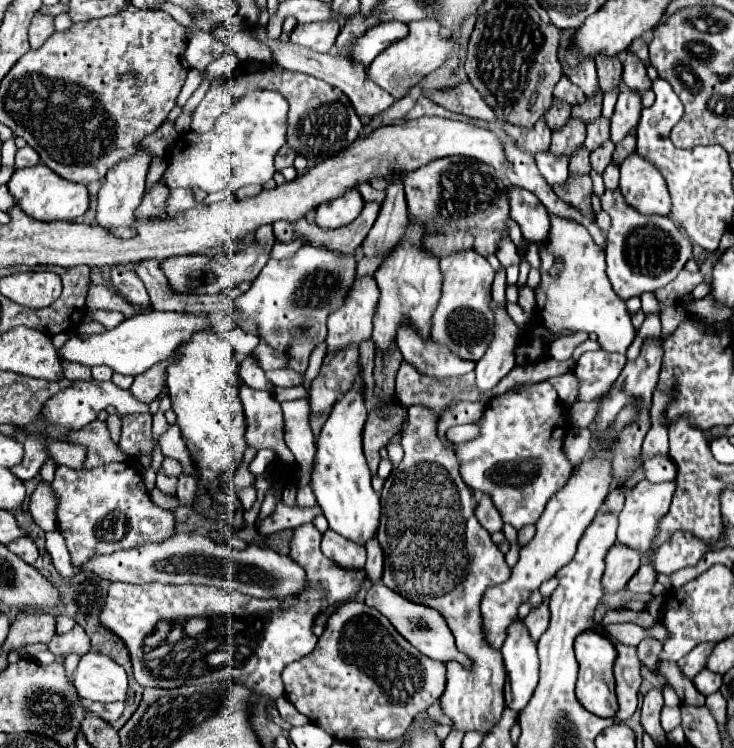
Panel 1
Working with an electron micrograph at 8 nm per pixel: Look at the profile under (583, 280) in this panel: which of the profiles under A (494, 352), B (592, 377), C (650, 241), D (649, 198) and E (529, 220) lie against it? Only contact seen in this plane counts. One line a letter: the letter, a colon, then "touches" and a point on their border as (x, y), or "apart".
A: touches (516, 348)
B: touches (613, 351)
C: touches (609, 278)
D: apart
E: touches (548, 230)

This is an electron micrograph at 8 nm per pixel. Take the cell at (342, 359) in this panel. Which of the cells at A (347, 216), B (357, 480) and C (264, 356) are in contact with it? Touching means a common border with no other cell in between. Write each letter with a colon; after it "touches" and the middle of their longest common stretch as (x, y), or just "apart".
A: apart
B: touches (343, 394)
C: apart

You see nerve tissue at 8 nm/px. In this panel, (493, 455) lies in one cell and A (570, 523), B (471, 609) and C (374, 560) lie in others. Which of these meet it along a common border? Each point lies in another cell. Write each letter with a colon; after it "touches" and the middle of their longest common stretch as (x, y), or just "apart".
A: touches (555, 493)
B: touches (459, 470)
C: apart

